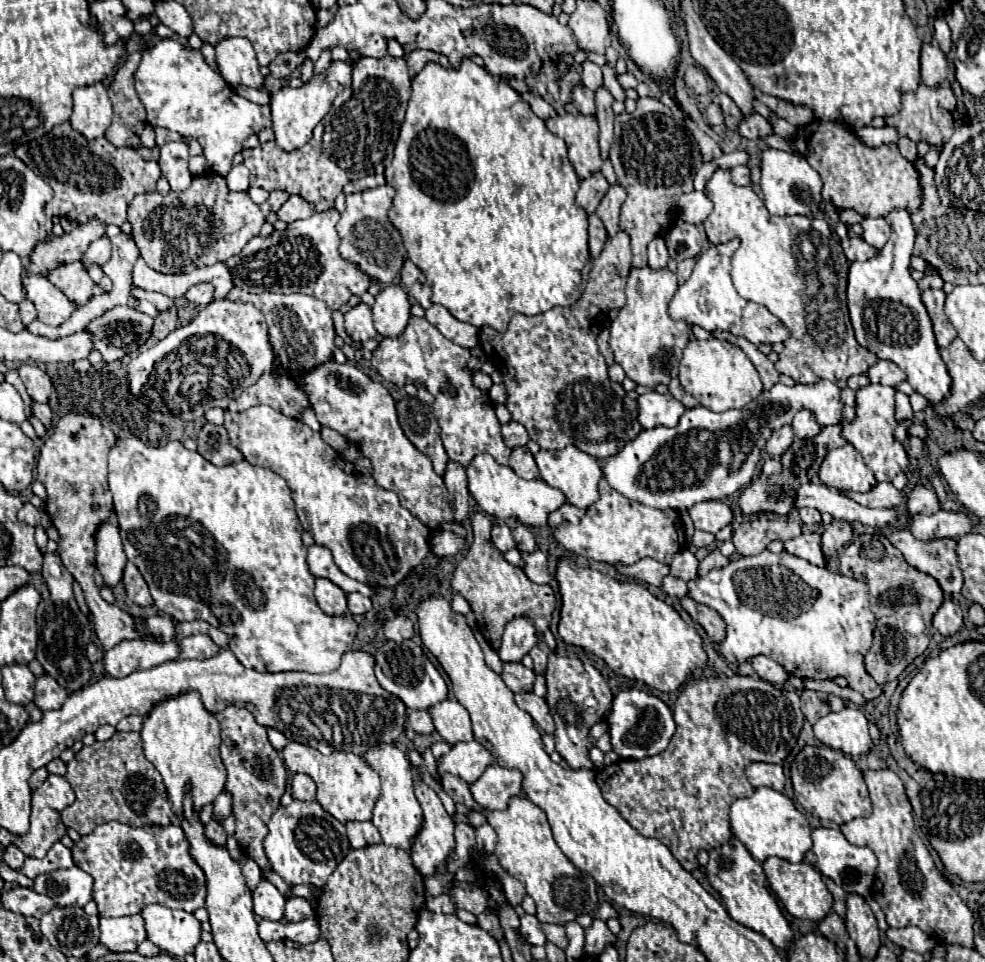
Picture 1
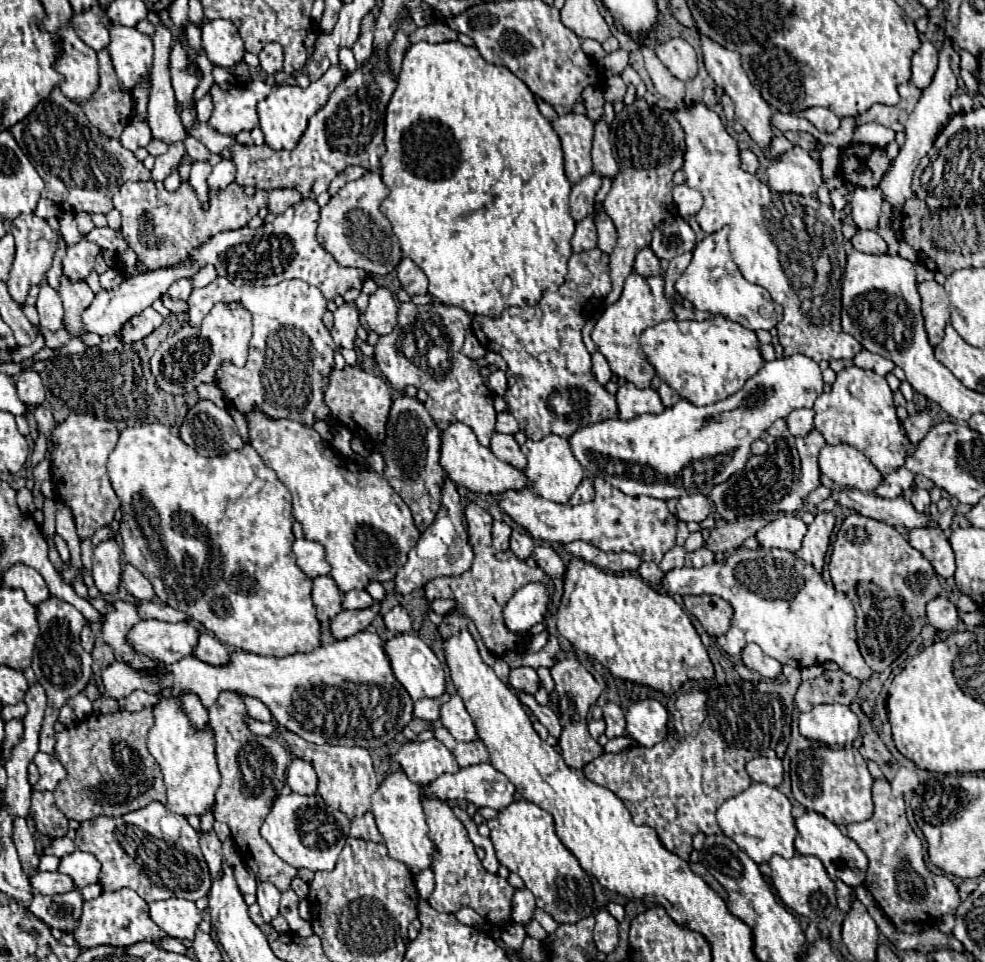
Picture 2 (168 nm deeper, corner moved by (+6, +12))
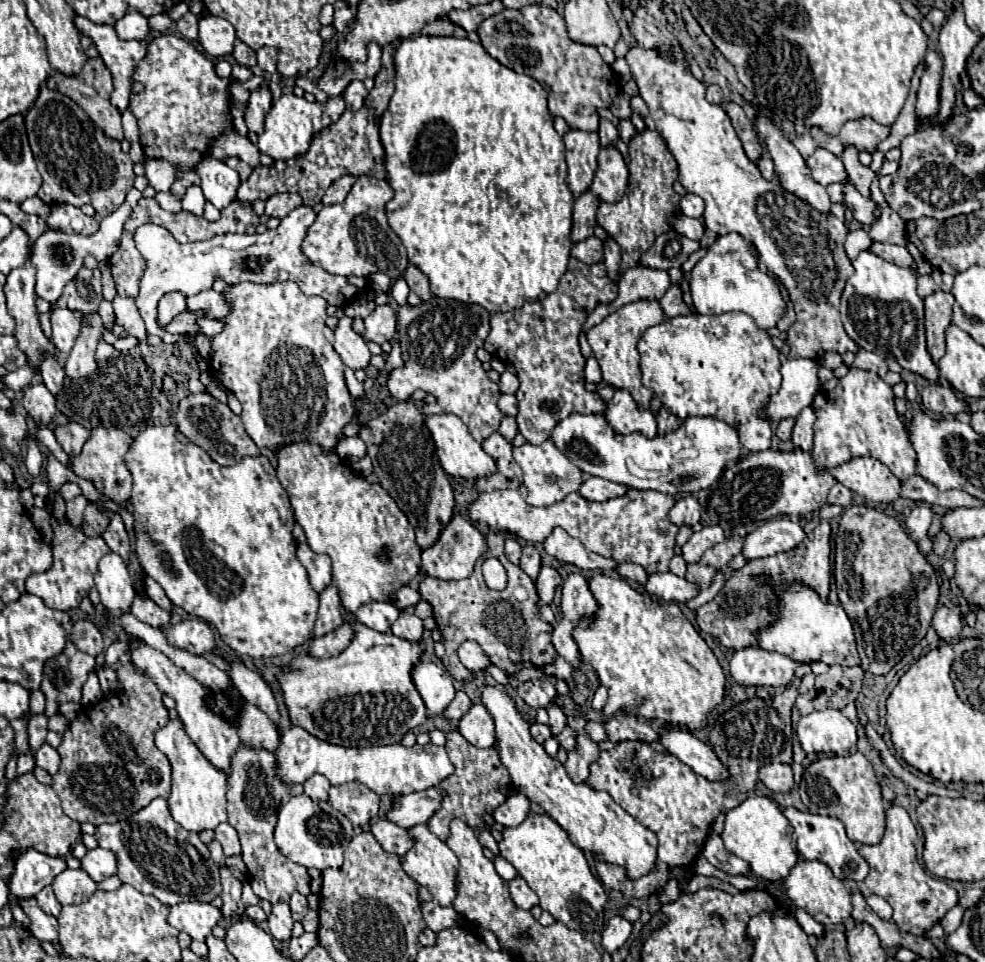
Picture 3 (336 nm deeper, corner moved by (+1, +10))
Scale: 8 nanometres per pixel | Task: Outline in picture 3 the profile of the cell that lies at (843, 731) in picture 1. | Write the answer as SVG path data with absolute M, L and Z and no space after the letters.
M839 710L813 712L797 722L797 738L807 754L845 756L857 742L855 724Z

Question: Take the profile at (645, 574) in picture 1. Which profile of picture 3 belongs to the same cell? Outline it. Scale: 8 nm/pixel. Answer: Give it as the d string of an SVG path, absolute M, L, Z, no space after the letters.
M553 528L553 532L543 540L543 550L549 556L555 556L559 562L575 564L581 570L613 570L615 560L607 560L595 552L587 552L583 544L571 538L563 528Z

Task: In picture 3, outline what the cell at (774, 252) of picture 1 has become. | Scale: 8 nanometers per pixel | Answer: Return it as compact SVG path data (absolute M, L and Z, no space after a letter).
M673 44L669 54L659 52L657 48L645 50L641 46L629 48L627 62L631 68L631 74L639 86L639 94L645 100L645 104L651 110L651 118L655 124L655 130L663 136L669 152L675 156L679 164L679 182L683 188L691 194L697 194L705 200L705 226L721 236L727 232L737 232L751 244L755 244L759 252L759 268L771 276L781 278L785 284L795 312L797 320L787 330L789 332L789 346L791 352L787 358L823 358L825 352L833 350L839 354L845 354L847 350L857 352L857 344L847 336L841 318L839 318L839 296L843 292L845 280L839 276L837 266L851 266L843 244L847 236L847 226L839 222L833 214L823 216L821 212L815 212L807 202L799 200L795 194L783 190L777 182L769 182L761 176L755 162L747 160L741 140L737 138L731 120L727 112L721 106L709 104L705 100L705 84L699 82L687 68L685 52L679 44Z

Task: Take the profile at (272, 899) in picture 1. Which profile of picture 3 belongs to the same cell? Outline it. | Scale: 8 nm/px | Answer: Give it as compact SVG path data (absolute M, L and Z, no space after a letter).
M285 902L283 904L275 904L267 922L269 922L269 930L271 930L273 938L277 938L281 942L287 942L291 938L291 930L293 930L295 920L291 918L289 904L285 904Z

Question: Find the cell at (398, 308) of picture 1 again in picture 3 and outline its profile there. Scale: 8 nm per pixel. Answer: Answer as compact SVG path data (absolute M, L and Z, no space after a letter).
M389 304L377 306L373 310L373 314L369 314L365 318L363 338L367 342L375 342L375 344L391 342L395 338L395 312Z

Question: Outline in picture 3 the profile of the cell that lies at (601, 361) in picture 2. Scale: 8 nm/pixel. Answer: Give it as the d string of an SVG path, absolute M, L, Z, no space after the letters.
M593 356L587 358L587 364L583 368L583 376L585 376L587 382L593 382L593 384L601 382L601 368L599 368L599 362Z

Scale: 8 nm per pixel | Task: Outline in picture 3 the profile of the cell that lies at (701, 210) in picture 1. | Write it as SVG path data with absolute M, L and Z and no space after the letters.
M685 194L681 198L681 212L689 218L701 218L703 216L703 210L705 210L705 204L699 196L695 194Z

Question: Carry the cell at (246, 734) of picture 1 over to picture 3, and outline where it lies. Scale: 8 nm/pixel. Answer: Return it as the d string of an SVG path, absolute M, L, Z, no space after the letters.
M241 746L231 760L231 776L227 780L227 812L229 824L237 830L243 848L243 862L249 872L249 884L253 892L261 900L269 900L271 904L289 902L293 892L309 894L309 874L307 868L301 864L291 862L281 854L273 840L273 830L277 824L277 810L281 804L289 800L287 786L275 776L275 756L267 750L251 750Z

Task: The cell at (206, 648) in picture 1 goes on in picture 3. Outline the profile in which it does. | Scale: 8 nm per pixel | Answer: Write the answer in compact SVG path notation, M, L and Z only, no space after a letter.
M231 664L231 672L229 678L233 680L233 684L239 688L241 696L249 702L255 704L259 710L263 710L269 720L275 724L275 728L279 728L279 720L281 720L281 710L277 706L275 696L271 694L271 688L261 680L261 676L257 676L255 672L251 672L249 668L245 668L243 664Z

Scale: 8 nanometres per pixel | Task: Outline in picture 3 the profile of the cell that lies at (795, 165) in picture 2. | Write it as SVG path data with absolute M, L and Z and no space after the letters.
M817 148L815 154L807 158L807 164L811 168L813 180L819 182L821 186L827 186L831 182L845 182L847 180L847 172L845 172L845 166L843 166L841 158L835 156L833 152L825 150L825 148Z

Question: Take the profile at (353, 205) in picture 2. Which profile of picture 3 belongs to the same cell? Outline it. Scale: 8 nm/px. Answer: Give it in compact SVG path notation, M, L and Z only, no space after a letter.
M359 176L343 204L325 206L317 214L301 244L301 252L311 264L321 266L329 274L367 278L375 272L383 272L393 280L399 278L407 268L407 252L399 236L387 224L385 204L391 198L393 188L387 180Z

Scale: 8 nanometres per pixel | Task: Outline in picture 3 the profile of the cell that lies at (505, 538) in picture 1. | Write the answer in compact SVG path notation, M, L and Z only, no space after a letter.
M507 538L505 540L505 556L509 558L509 562L513 564L519 564L519 558L521 558L521 546L515 538Z

